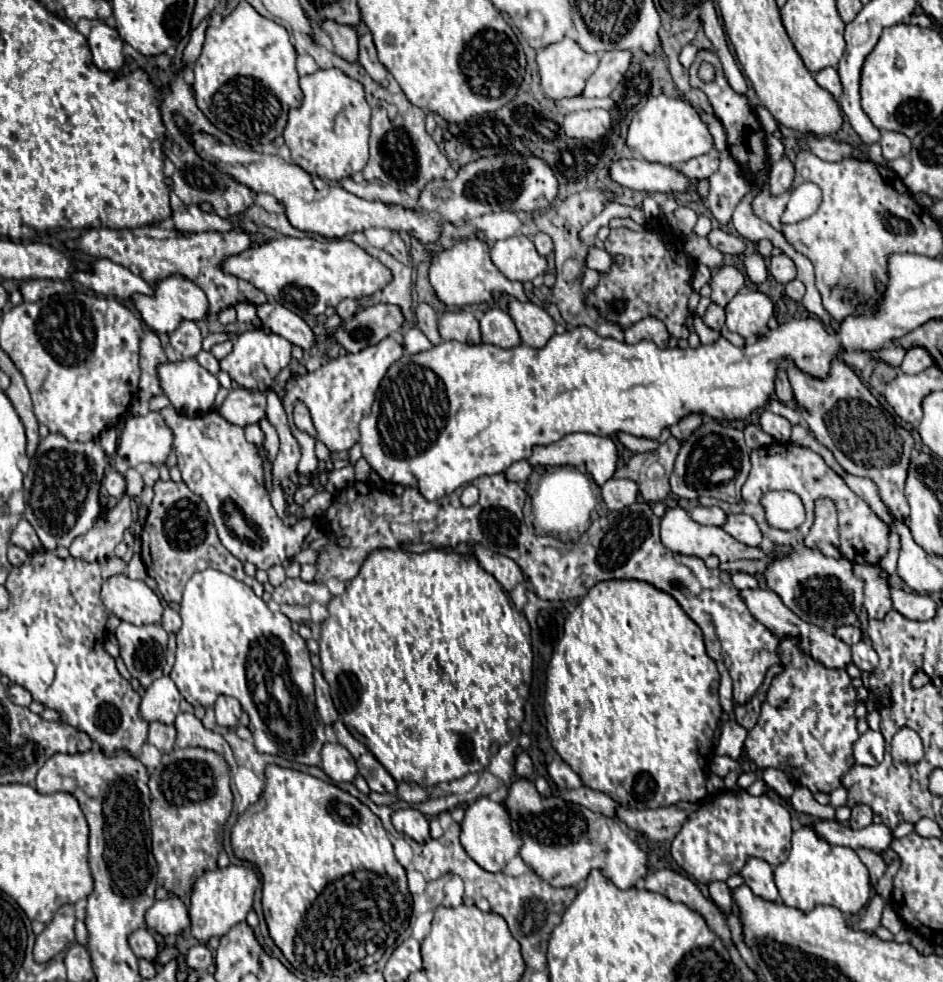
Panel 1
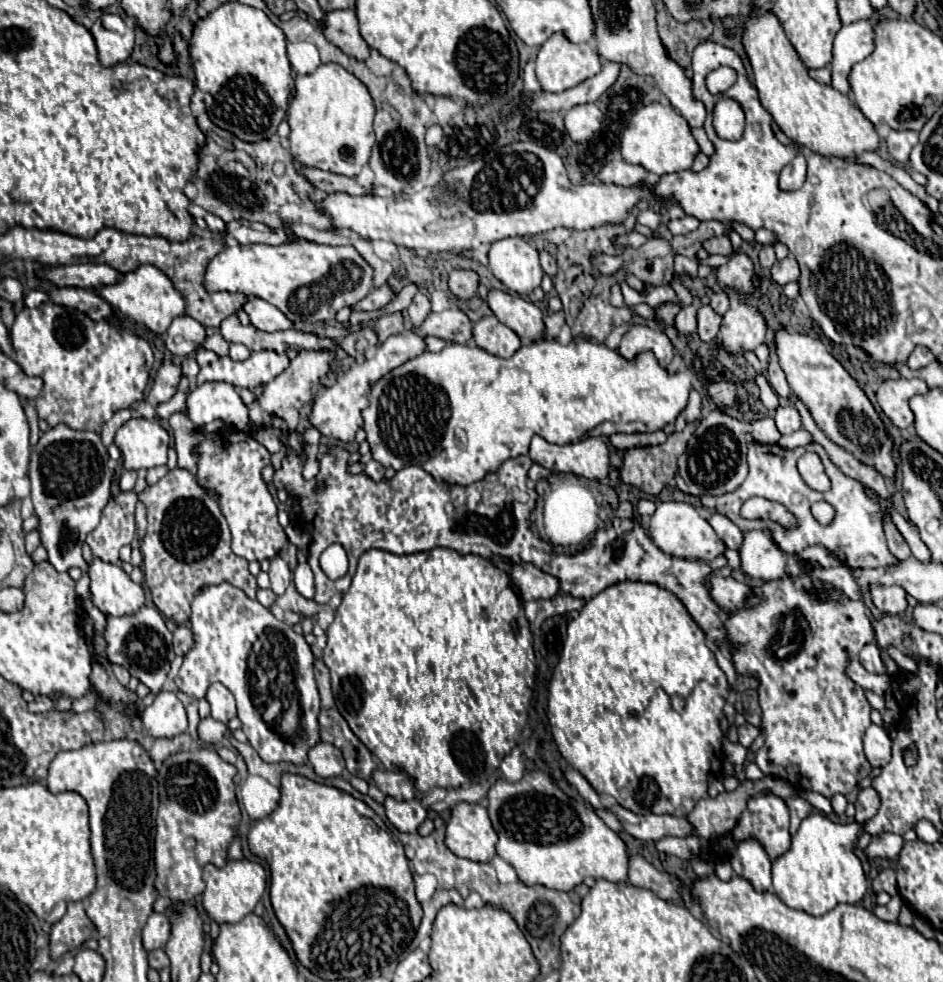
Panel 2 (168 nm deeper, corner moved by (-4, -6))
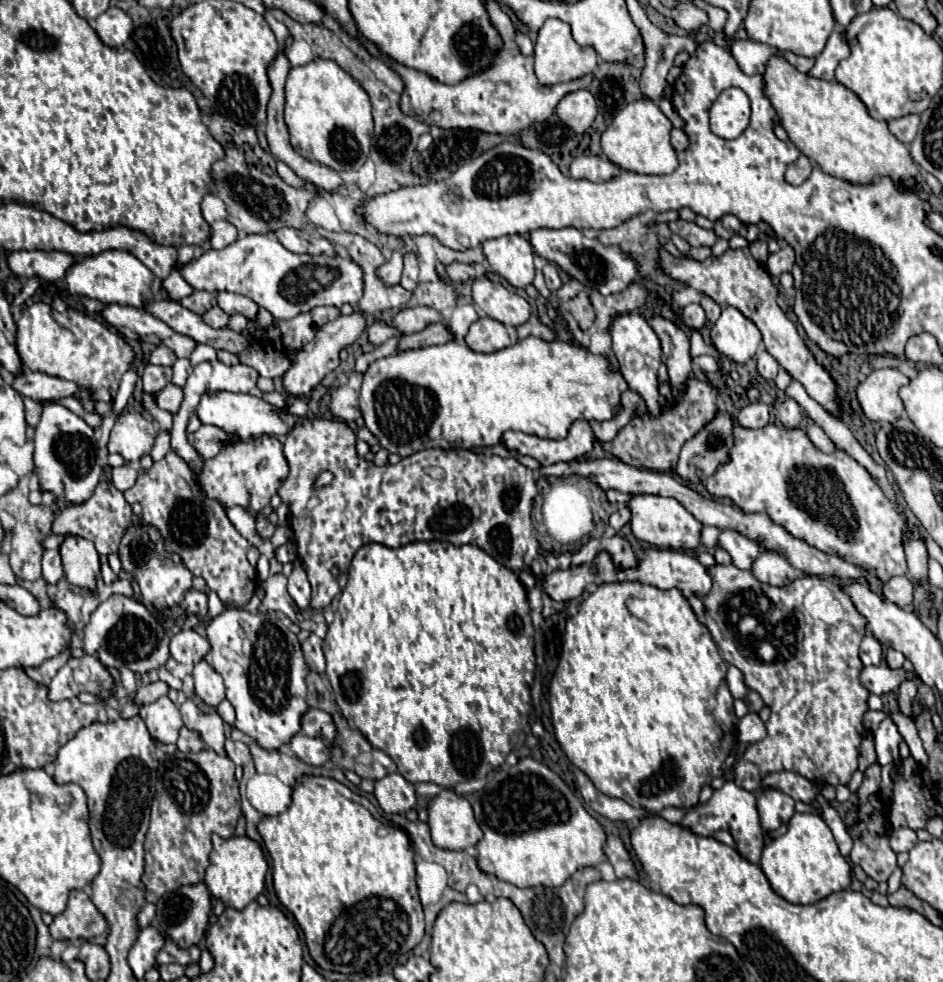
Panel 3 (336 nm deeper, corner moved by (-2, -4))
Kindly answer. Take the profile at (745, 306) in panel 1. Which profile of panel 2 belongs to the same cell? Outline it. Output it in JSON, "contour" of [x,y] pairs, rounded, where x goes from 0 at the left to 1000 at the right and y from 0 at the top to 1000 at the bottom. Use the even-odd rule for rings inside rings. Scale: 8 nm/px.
{"contour":[[[789,308],[780,314],[774,314],[766,322],[764,332],[764,350],[774,360],[785,360],[789,356],[802,356],[810,348],[812,342],[812,328],[810,324],[802,322]]]}

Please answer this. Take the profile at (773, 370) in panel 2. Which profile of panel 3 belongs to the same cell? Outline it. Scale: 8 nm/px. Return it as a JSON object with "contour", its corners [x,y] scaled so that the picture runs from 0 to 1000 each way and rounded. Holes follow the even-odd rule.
{"contour":[[[808,356],[802,363],[802,373],[804,373],[804,379],[810,387],[821,387],[825,381],[825,369],[812,356]]]}

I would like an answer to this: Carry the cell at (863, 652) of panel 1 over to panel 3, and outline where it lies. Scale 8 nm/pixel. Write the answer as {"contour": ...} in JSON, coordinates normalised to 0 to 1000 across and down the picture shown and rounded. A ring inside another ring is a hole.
{"contour":[[[918,646],[912,656],[912,672],[916,678],[931,678],[935,674],[935,658],[925,646]]]}

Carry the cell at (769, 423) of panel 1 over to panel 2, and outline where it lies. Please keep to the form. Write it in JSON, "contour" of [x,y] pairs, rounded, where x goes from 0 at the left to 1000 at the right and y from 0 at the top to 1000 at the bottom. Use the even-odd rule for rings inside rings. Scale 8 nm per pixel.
{"contour":[[[842,413],[825,415],[821,428],[823,428],[823,434],[825,434],[827,442],[840,442],[840,440],[850,436],[850,426],[848,426],[848,422]]]}

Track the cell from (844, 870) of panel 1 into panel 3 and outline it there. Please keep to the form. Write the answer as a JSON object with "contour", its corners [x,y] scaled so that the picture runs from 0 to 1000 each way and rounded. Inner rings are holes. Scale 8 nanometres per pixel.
{"contour":[[[842,829],[831,851],[817,855],[808,868],[806,884],[812,890],[819,906],[840,921],[865,921],[884,908],[899,906],[903,900],[903,882],[891,870],[889,859],[865,829]]]}

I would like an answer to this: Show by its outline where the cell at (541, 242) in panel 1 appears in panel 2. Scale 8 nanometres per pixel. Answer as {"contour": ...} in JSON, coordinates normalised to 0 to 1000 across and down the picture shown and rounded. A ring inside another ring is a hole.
{"contour":[[[573,257],[573,271],[575,271],[575,275],[585,283],[587,279],[590,279],[590,263],[587,261],[583,261],[581,257]]]}

